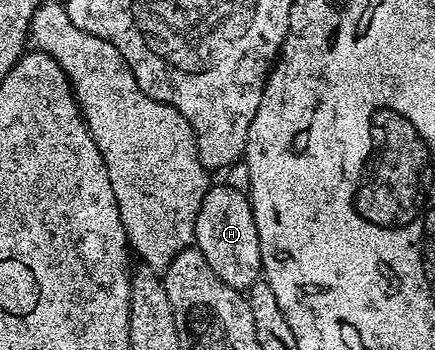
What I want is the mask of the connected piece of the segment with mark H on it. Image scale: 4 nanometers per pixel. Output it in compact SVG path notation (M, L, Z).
M224 184L210 185L203 196L199 216L195 224L195 246L207 256L211 272L231 288L245 292L262 277L259 232L255 228L253 205L246 191L236 190Z

